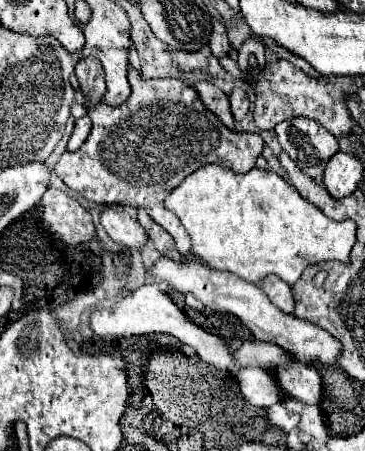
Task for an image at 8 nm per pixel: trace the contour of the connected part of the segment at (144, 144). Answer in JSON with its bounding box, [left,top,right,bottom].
[55,57,263,255]

